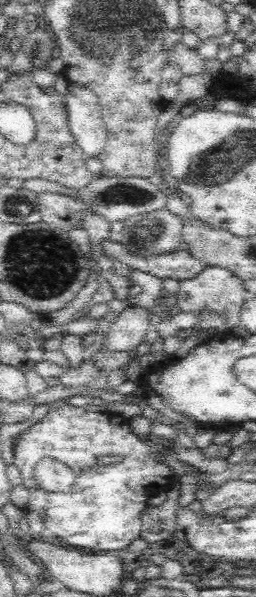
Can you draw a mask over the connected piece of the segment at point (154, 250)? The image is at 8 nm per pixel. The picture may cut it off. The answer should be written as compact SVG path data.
M168 209L133 215L122 223L120 244L130 255L160 257L184 249L181 221Z

